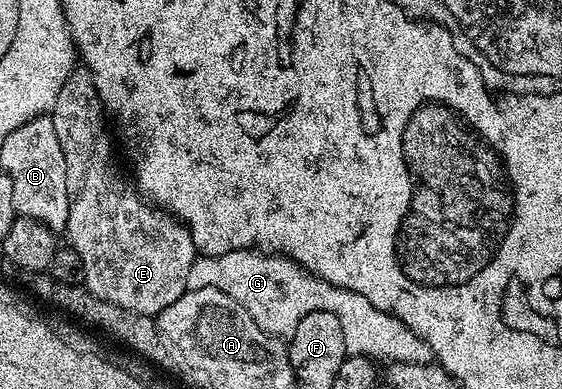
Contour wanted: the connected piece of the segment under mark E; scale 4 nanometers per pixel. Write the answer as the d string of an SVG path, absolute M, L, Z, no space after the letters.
M82 66L76 67L67 75L65 82L61 86L61 94L57 94L57 102L52 106L49 115L53 122L53 130L57 130L57 138L61 141L61 154L65 154L65 186L69 194L69 218L67 219L65 236L71 239L71 248L79 255L79 264L83 267L82 283L97 298L112 303L113 306L121 306L124 310L152 318L158 316L161 310L165 310L165 306L173 306L173 302L177 302L177 298L181 298L181 294L189 291L187 286L189 270L193 270L193 262L197 259L197 249L189 230L185 224L176 220L171 213L148 203L141 195L140 189L136 188L128 177L127 180L123 177L123 172L119 169L118 162L115 161L116 145L113 143L113 136L109 131L109 120L103 110L103 100L97 94L97 86L93 82L91 73L86 68Z

